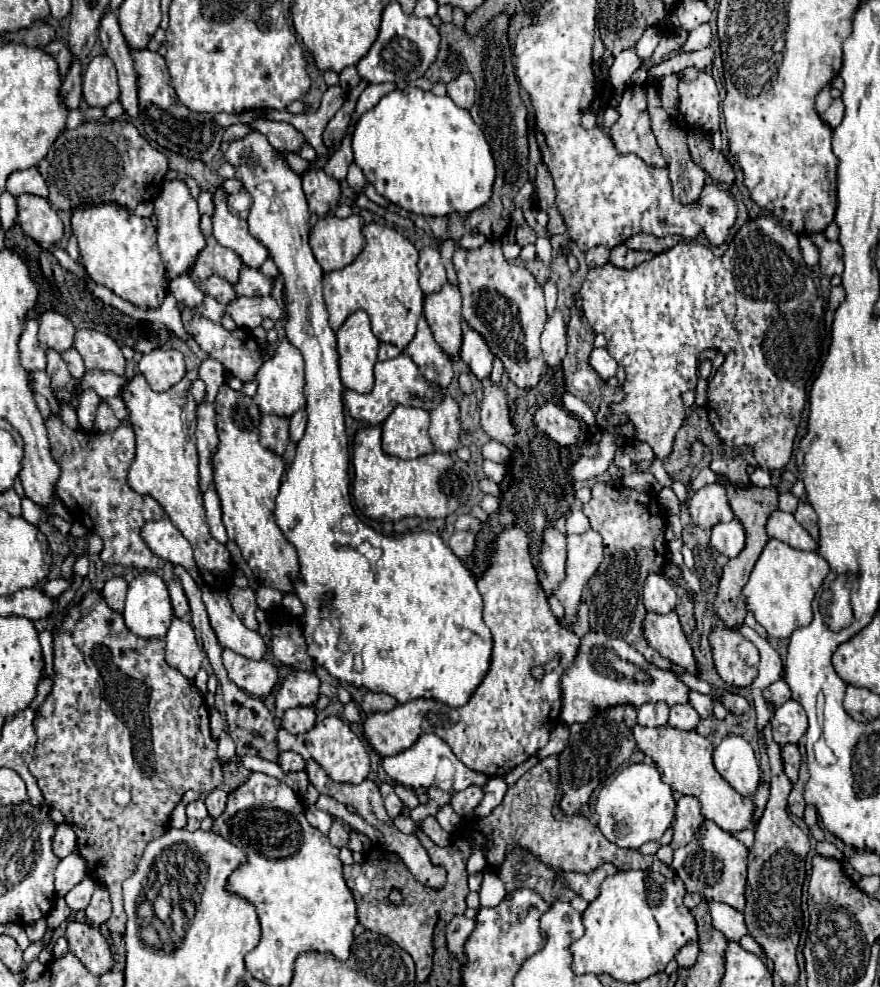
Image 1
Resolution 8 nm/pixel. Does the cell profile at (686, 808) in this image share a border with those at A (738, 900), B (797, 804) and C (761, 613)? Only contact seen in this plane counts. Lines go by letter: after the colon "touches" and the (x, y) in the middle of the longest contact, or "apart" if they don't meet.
A: touches (694, 837)
B: apart
C: apart

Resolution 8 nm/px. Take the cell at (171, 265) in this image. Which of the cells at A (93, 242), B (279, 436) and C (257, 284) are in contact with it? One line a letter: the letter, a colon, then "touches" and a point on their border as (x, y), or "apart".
A: touches (160, 253)
B: apart
C: apart

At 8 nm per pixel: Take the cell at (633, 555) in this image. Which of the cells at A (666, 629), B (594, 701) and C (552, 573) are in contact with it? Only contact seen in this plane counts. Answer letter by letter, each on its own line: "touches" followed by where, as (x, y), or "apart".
A: touches (650, 645)
B: touches (633, 647)
C: apart

